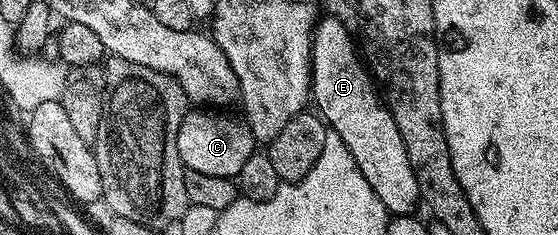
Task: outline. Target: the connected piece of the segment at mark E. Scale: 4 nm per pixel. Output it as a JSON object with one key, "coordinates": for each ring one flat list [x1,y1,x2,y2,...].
{"coordinates":[[335,17,318,18,315,31,311,35,311,96,314,108,317,110,319,117,326,122,326,127,330,132,341,135,341,143,345,143,345,147,349,147,349,155,353,155,353,159,357,163,357,167,361,171,361,175,365,175,365,183,369,183,369,187,373,187,373,195,377,195,377,199,381,199,381,203,387,208,388,214,391,215,411,215,416,212,415,208,420,208,419,188,417,187,417,175,413,171,413,167,409,163,409,155,405,151,405,143,401,139,401,131,397,131,397,123,393,123,393,115,389,110,381,96,380,90,377,88,362,56,357,48,357,41,351,38,351,33,338,21]]}

